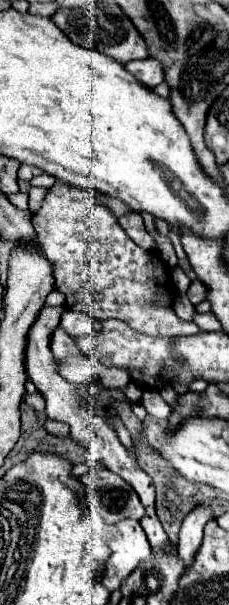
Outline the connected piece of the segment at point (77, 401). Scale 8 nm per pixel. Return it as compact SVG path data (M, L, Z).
M43 306L43 310L39 312L35 324L31 326L31 332L29 332L29 344L27 344L27 350L25 350L25 368L27 368L27 374L31 378L31 382L37 386L37 390L43 394L45 402L47 402L47 408L45 408L45 414L53 420L61 420L65 424L69 424L71 428L71 436L79 442L85 444L85 448L105 464L107 470L119 474L127 484L133 486L133 490L139 494L141 498L141 504L145 506L145 516L141 518L141 526L151 542L151 548L155 554L169 554L169 538L155 514L155 486L151 482L151 478L127 456L127 450L123 448L123 444L119 442L117 438L117 432L107 424L107 420L99 414L91 414L89 410L89 404L95 404L97 408L105 410L111 402L119 402L123 400L123 394L117 392L117 390L109 390L105 388L103 384L97 384L97 382L89 382L89 384L69 384L61 374L59 374L59 364L57 360L53 358L51 354L51 334L57 330L59 326L59 318L63 314L63 306L59 308L49 308L49 306Z

